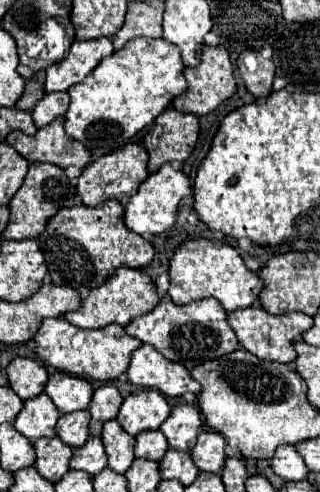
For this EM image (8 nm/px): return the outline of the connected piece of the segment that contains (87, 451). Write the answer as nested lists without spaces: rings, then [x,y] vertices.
[[[93,438],[81,446],[73,448],[73,458],[71,458],[71,468],[75,470],[85,470],[89,474],[99,474],[107,466],[107,454],[103,448],[101,438]]]

